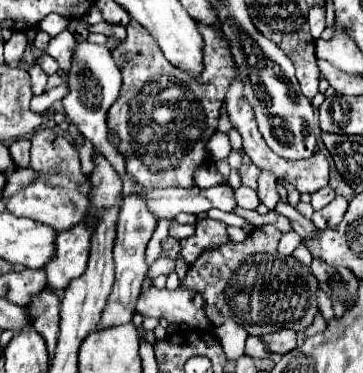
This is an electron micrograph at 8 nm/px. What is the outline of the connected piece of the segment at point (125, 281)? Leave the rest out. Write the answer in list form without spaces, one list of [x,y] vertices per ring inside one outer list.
[[[140,195],[124,197],[122,207],[120,207],[120,215],[118,215],[118,223],[116,223],[116,239],[114,239],[116,279],[114,279],[114,287],[112,287],[110,297],[108,297],[106,309],[102,311],[102,319],[98,323],[100,329],[108,329],[108,327],[116,327],[116,325],[124,325],[124,323],[132,321],[134,305],[136,305],[138,293],[142,289],[144,275],[148,271],[148,265],[144,261],[144,251],[146,251],[146,245],[148,245],[154,229],[156,229],[156,219],[146,209],[146,201]]]

